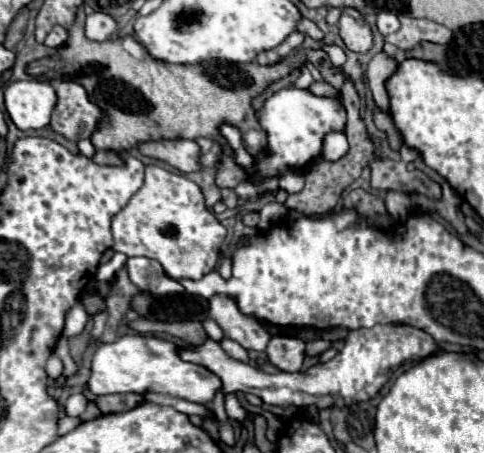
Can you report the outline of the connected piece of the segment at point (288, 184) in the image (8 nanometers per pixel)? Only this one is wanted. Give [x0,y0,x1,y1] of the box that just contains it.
[279,171,303,193]

